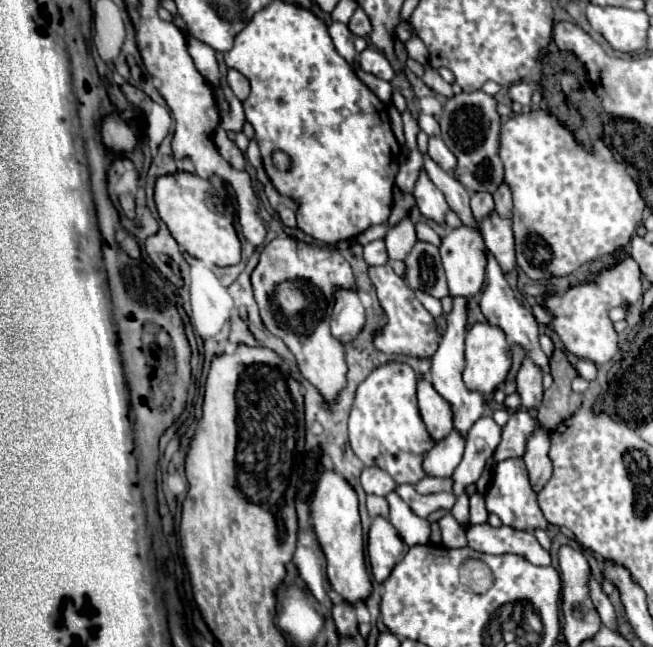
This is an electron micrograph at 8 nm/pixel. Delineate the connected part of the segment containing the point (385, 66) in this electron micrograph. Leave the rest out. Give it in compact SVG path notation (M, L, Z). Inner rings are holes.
M366 48L358 56L358 60L360 60L360 66L362 66L364 72L370 72L370 74L382 78L382 80L392 80L394 78L394 70L392 70L390 62L376 48Z

